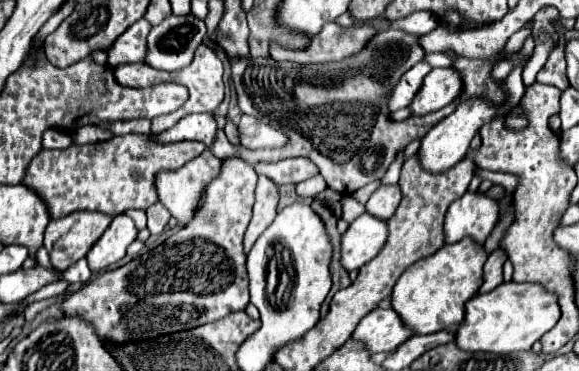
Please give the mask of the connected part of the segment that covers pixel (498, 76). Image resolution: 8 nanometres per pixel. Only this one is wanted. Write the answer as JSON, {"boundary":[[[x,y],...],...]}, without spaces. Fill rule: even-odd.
{"boundary":[[[500,61],[493,67],[491,76],[495,80],[503,80],[509,75],[514,65],[513,62]]]}

